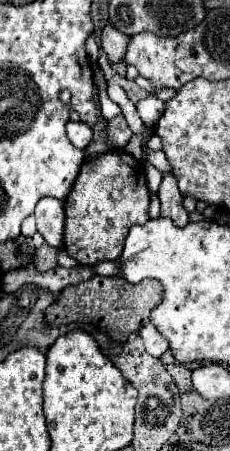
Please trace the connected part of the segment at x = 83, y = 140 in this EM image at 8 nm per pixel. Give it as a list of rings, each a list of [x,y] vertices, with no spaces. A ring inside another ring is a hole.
[[[67,122],[67,136],[75,148],[83,150],[91,142],[93,130],[85,122]]]

